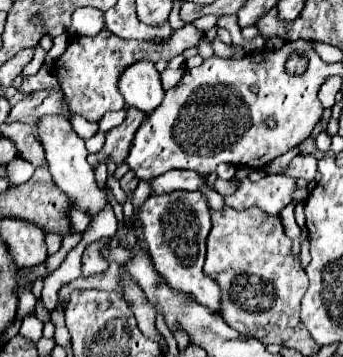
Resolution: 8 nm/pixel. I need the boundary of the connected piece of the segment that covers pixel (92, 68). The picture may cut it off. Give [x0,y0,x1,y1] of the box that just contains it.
[55,23,205,121]

